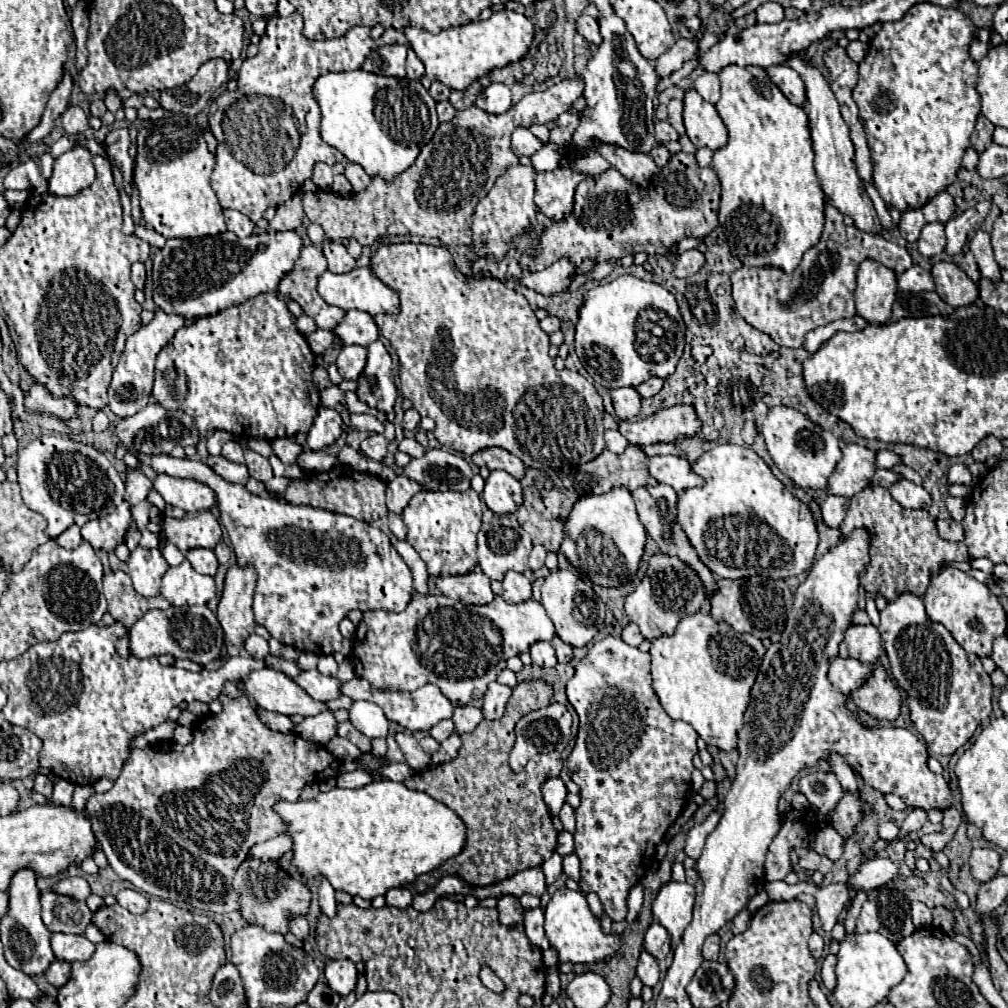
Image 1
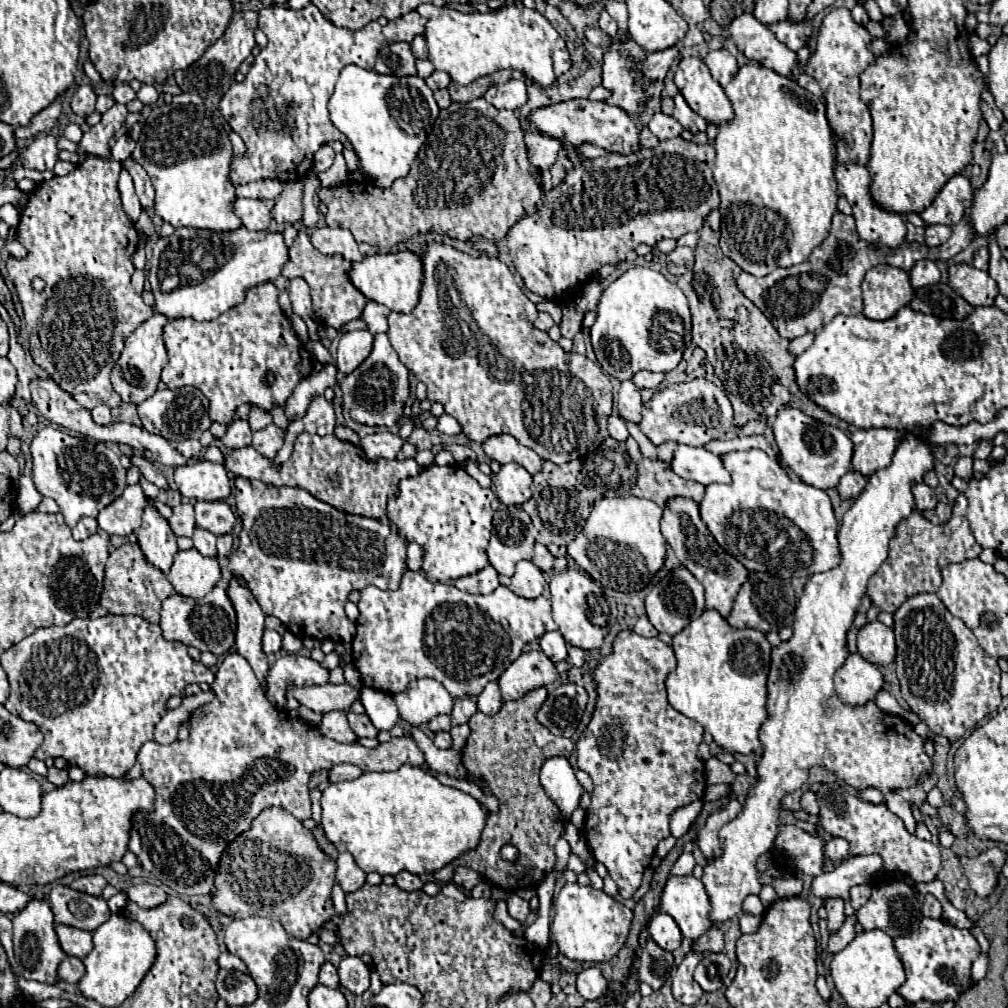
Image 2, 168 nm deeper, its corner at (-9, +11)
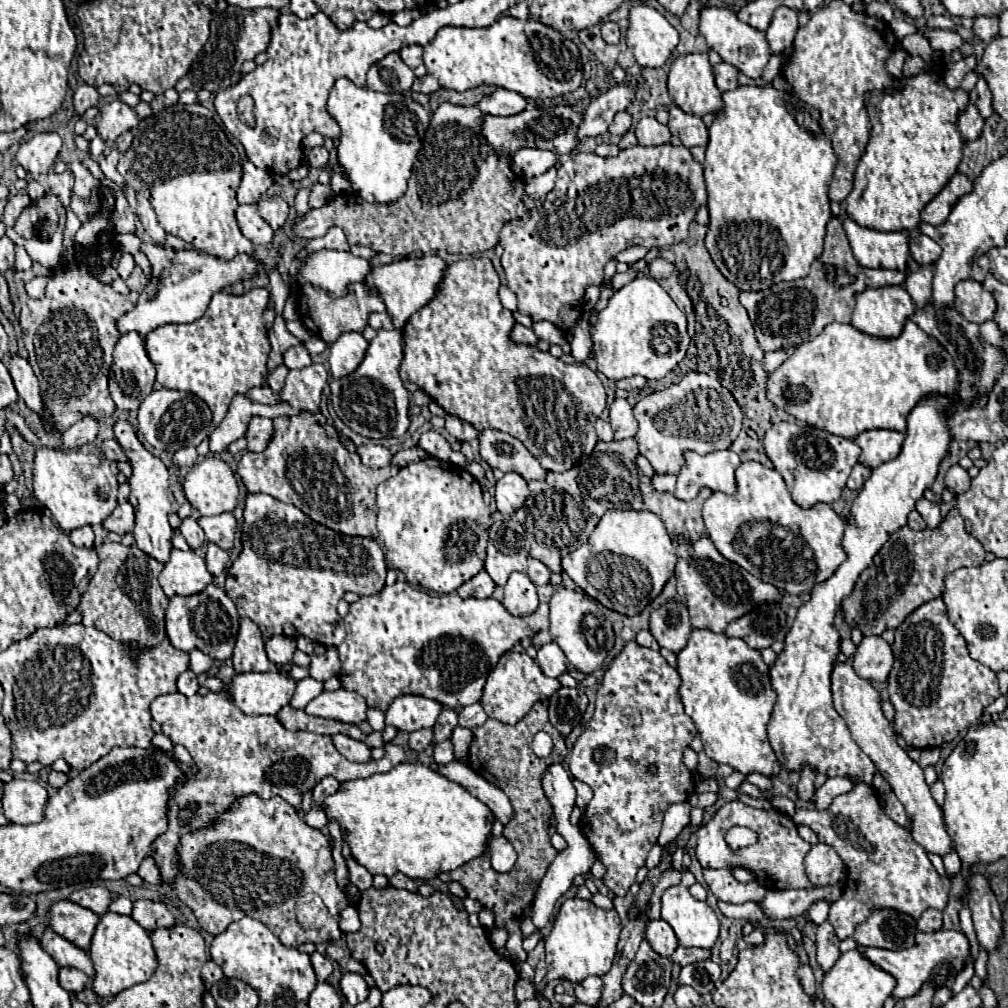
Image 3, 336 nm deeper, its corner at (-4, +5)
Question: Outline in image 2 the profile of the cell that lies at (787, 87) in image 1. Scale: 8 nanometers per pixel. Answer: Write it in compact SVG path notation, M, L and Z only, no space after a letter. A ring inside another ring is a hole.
M752 14L738 16L730 28L730 38L736 42L736 46L754 62L760 62L768 66L770 70L792 78L798 70L796 52L786 48L776 40L776 36L760 24Z

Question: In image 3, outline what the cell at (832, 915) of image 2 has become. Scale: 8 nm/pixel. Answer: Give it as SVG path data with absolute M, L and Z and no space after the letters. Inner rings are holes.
M823 922L817 926L817 964L823 972L831 970L833 964L839 958L839 938L833 932L833 926L829 922Z

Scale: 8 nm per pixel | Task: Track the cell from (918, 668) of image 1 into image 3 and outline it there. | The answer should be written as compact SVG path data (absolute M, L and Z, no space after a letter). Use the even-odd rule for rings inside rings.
M941 600L913 610L895 630L895 666L889 674L889 700L895 708L893 728L907 746L925 750L951 742L999 698L997 674L973 660L959 630L949 622Z

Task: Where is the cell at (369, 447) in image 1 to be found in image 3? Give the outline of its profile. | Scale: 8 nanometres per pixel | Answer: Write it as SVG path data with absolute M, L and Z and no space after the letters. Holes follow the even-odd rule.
M363 444L357 448L357 454L361 456L363 464L369 468L383 468L389 466L391 462L391 452L379 444L367 444L367 446Z

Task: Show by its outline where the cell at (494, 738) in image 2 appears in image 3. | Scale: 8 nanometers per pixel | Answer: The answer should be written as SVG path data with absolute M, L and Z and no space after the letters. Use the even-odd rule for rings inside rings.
M537 702L531 708L531 712L515 726L505 726L489 718L485 724L475 726L471 732L473 732L473 742L469 748L469 768L473 768L485 780L501 788L511 798L511 804L515 808L515 816L505 826L503 834L513 844L517 852L517 862L511 872L499 874L491 868L489 852L485 852L481 858L471 860L451 872L443 872L439 878L447 884L457 880L467 890L469 898L481 902L487 910L495 914L495 928L505 928L505 922L509 922L511 918L515 920L523 918L525 910L531 906L535 898L541 878L545 876L549 864L557 856L557 850L549 842L551 836L555 834L557 822L555 822L553 808L549 806L549 800L545 798L545 792L541 790L541 774L545 774L545 770L551 764L563 762L567 748L565 748L565 740L559 738L561 734L557 734L555 726L549 722L547 708L541 702ZM539 730L545 730L553 738L553 744L555 744L551 756L547 758L537 758L531 750L531 740Z

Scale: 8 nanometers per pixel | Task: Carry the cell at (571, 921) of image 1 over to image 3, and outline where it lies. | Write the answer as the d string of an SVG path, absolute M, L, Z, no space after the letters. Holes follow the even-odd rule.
M565 900L553 922L553 930L545 940L547 980L569 980L577 984L587 976L607 974L617 952L619 932L621 920L615 910L601 910L589 900Z

